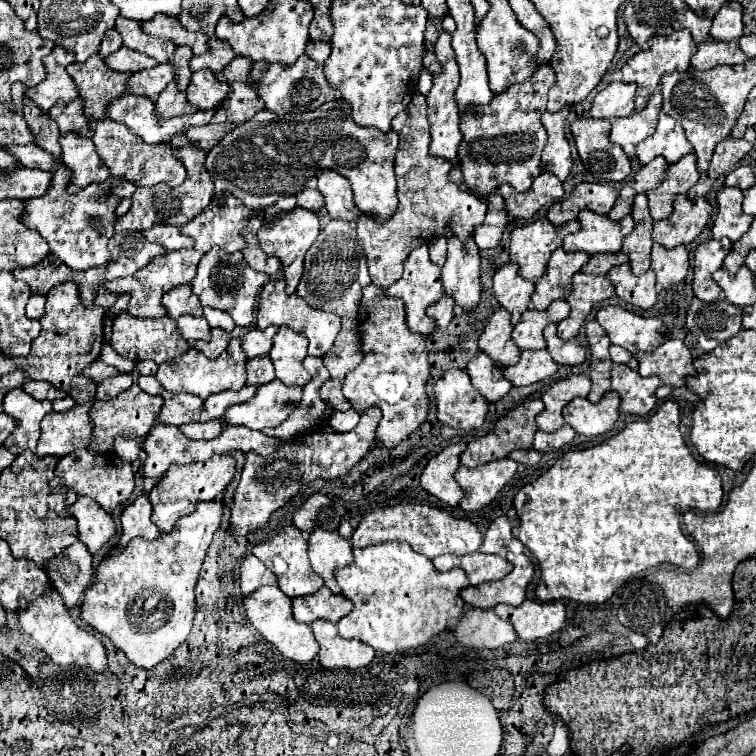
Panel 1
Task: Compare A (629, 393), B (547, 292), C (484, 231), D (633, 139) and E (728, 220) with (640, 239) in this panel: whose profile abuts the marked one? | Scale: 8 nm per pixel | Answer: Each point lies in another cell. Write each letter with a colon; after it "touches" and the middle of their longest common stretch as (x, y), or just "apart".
A: apart
B: apart
C: apart
D: apart
E: apart

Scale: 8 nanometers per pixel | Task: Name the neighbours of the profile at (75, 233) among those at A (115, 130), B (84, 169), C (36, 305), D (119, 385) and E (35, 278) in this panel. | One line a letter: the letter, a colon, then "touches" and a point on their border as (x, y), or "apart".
A: touches (126, 179)
B: touches (85, 185)
C: apart
D: apart
E: touches (62, 261)

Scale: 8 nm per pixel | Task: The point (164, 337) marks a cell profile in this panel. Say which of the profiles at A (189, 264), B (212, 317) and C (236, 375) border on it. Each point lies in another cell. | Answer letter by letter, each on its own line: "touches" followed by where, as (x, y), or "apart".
A: touches (145, 317)
B: apart
C: touches (176, 356)

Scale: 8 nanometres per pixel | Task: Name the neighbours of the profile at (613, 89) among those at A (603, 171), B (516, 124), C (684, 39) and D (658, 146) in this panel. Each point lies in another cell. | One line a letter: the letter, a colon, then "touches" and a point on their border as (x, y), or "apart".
A: touches (600, 118)
B: apart
C: touches (635, 90)
D: apart

